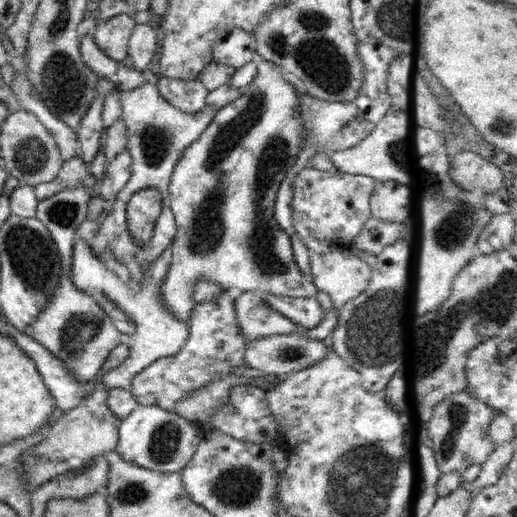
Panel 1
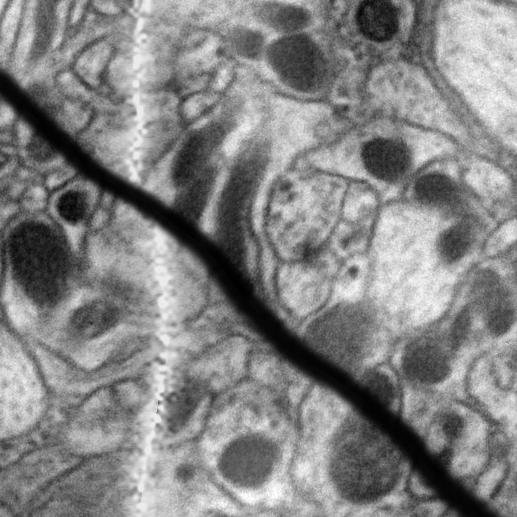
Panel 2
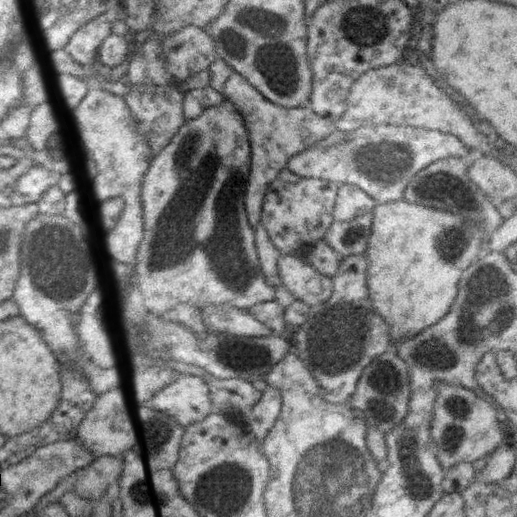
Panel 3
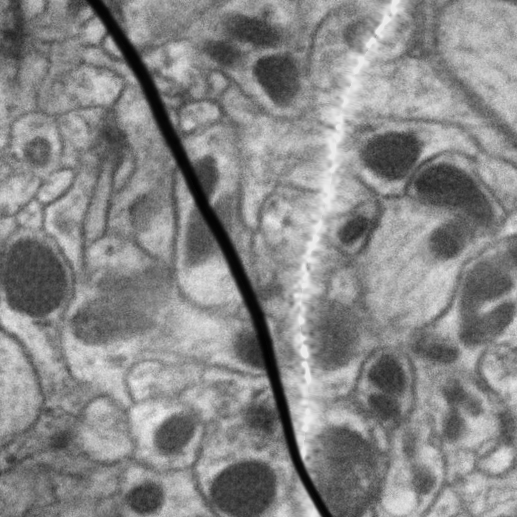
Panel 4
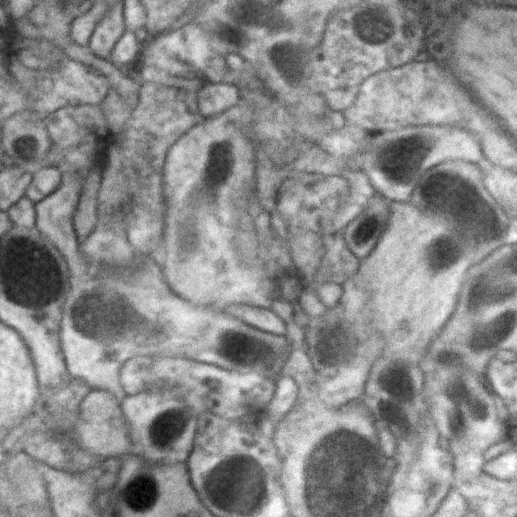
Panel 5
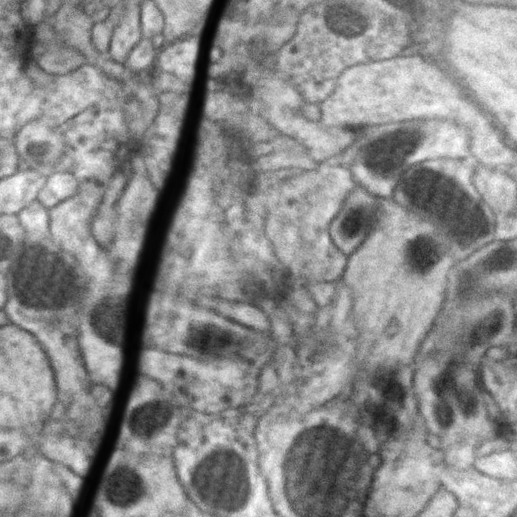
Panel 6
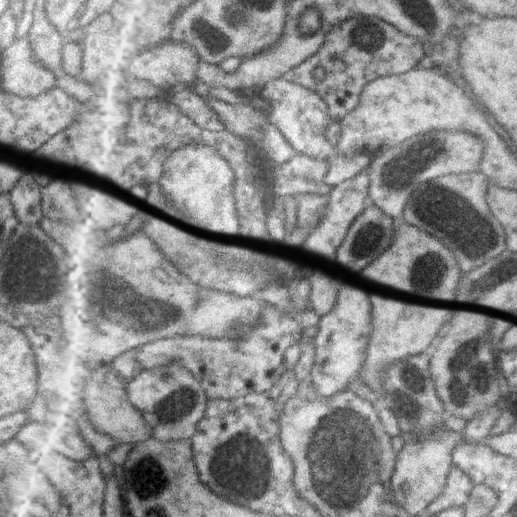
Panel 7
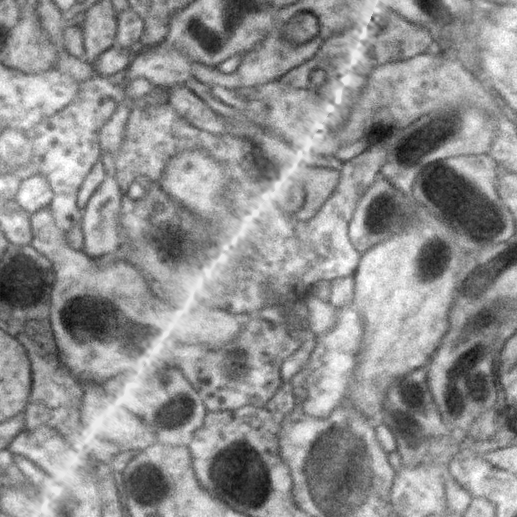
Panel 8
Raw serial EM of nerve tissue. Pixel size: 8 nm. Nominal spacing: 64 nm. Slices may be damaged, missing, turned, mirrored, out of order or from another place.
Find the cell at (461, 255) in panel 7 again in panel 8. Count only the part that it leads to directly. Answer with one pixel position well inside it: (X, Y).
(463, 192)

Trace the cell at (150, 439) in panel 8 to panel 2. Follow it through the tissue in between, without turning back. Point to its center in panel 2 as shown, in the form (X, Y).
(96, 429)

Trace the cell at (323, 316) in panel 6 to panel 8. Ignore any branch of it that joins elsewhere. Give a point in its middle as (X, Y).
(237, 454)

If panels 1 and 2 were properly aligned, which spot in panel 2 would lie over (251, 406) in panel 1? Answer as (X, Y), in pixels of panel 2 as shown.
(266, 372)

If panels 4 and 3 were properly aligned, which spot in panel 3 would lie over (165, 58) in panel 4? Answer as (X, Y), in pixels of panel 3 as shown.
(171, 44)

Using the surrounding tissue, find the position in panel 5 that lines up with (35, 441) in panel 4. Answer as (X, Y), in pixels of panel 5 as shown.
(30, 436)

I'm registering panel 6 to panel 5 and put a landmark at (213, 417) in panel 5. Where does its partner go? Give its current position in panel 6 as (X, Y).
(195, 412)

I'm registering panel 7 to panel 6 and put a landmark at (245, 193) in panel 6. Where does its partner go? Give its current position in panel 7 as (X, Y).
(266, 216)

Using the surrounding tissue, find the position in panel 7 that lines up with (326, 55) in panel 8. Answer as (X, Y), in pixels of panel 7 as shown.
(328, 52)

